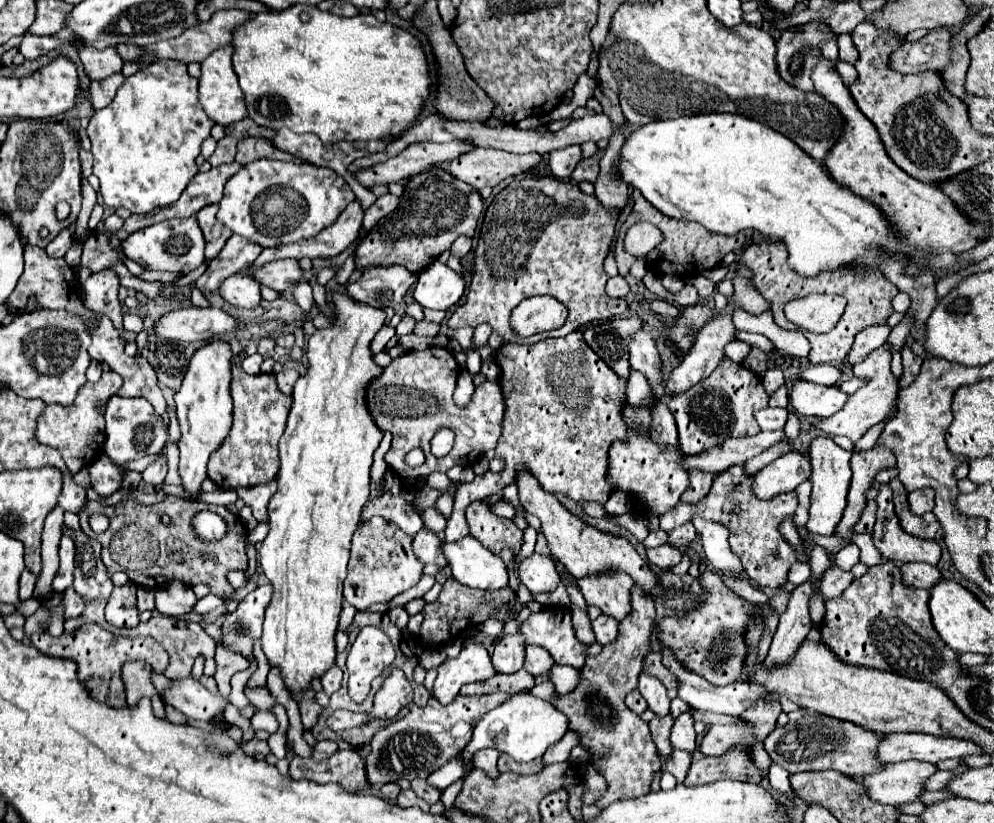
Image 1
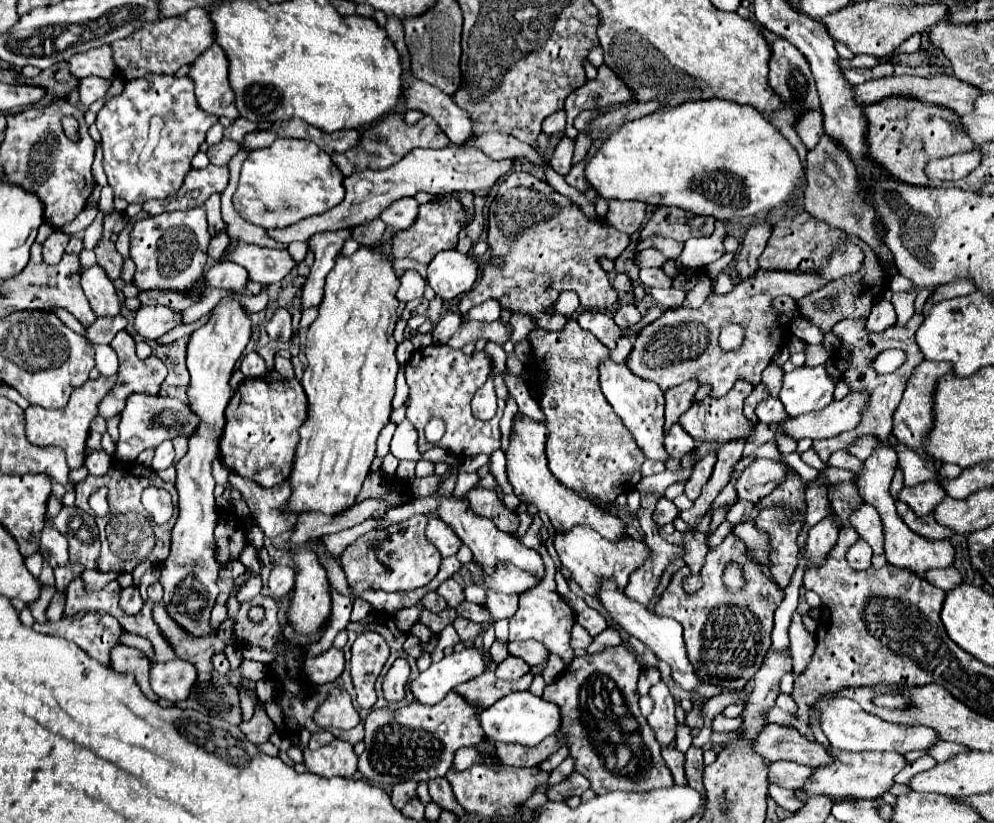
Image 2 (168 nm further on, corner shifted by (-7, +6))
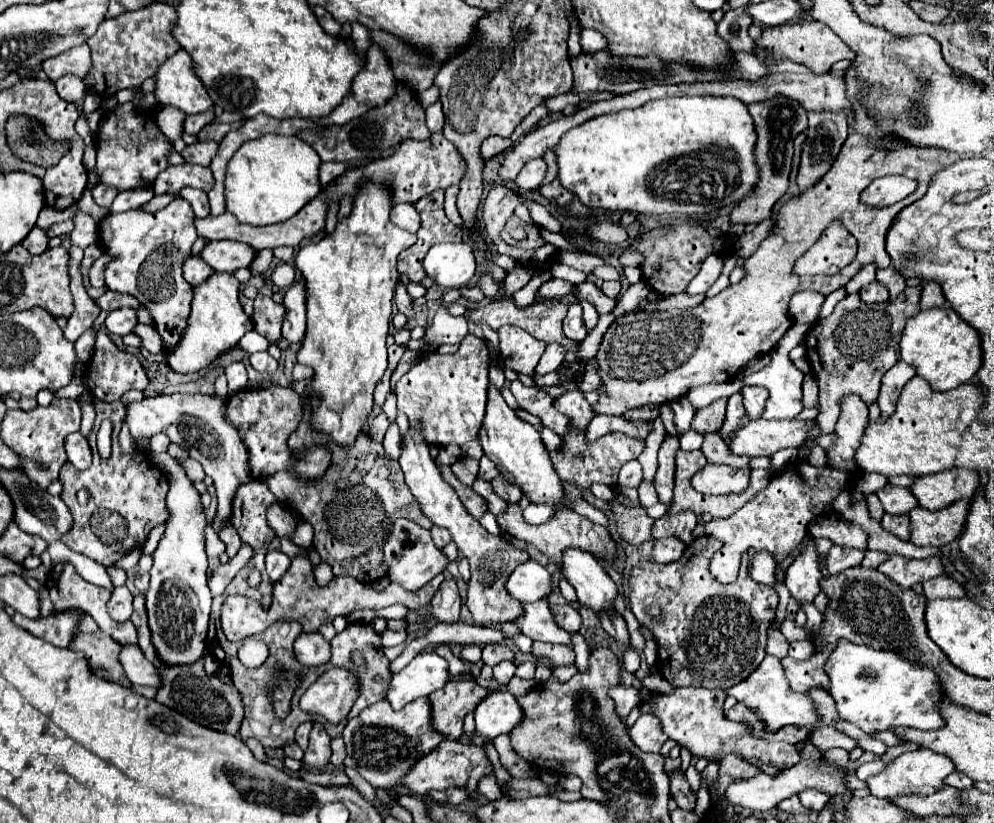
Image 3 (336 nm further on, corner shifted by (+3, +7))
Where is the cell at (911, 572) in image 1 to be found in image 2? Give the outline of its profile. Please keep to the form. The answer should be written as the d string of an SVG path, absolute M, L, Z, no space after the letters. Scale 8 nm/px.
M955 567L931 569L931 571L925 573L925 579L927 579L931 585L935 585L935 587L939 587L939 589L943 589L943 591L951 591L951 589L955 589L955 587L959 587L959 585L963 583L963 581L961 581L961 575L959 575L959 571L957 571Z

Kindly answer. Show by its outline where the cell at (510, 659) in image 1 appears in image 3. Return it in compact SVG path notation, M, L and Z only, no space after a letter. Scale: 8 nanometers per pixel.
M501 662L501 664L493 666L493 674L495 674L499 684L507 684L515 674L515 664L513 662Z

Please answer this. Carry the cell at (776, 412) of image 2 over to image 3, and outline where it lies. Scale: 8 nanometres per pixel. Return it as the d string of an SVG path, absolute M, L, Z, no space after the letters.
M743 386L741 394L743 394L743 404L747 410L747 416L751 420L759 420L763 416L763 410L765 410L767 390L761 386Z

